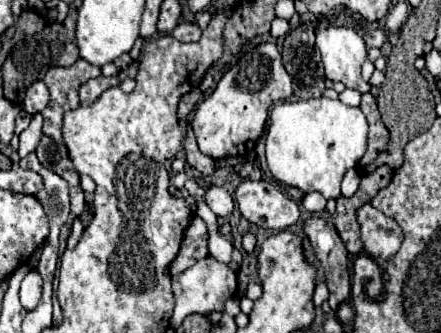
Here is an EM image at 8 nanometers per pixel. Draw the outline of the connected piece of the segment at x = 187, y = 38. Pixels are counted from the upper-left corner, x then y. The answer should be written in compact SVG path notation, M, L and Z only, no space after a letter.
M180 22L172 32L170 36L176 38L178 42L196 42L200 40L200 28L196 24L188 24L188 22Z

